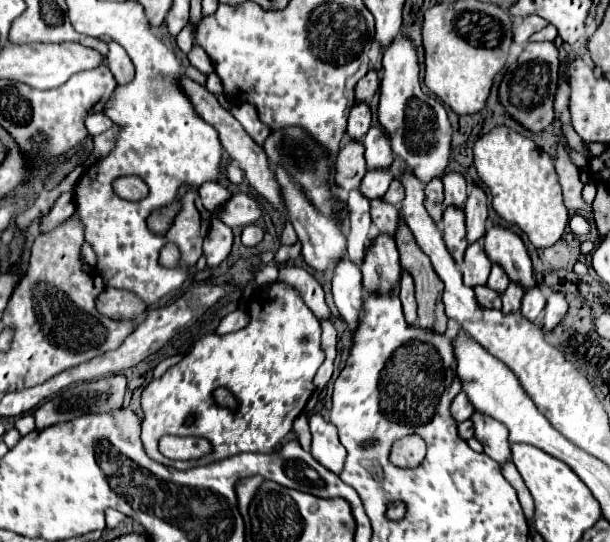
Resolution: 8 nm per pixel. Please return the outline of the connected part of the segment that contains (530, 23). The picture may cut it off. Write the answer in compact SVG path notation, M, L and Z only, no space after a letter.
M526 17L520 25L514 25L514 39L516 43L522 43L522 41L528 41L528 37L540 29L544 29L546 23L542 17Z

